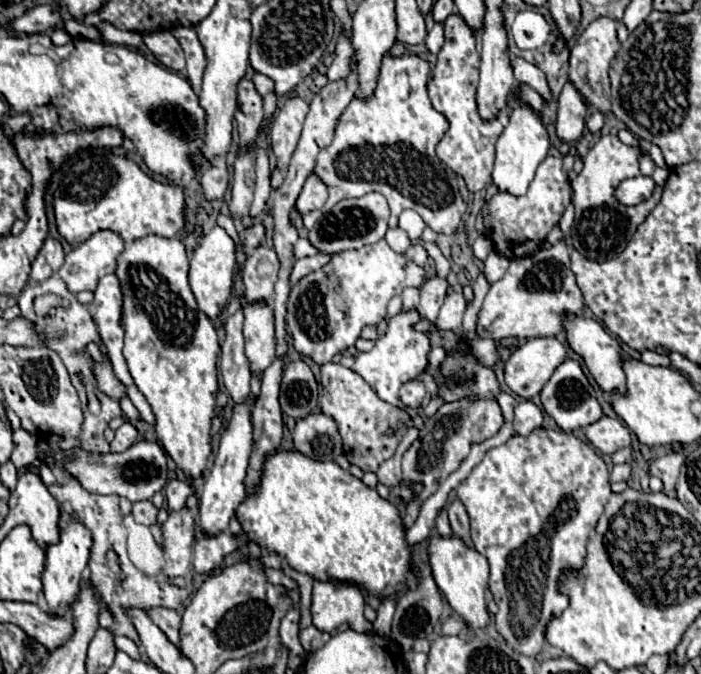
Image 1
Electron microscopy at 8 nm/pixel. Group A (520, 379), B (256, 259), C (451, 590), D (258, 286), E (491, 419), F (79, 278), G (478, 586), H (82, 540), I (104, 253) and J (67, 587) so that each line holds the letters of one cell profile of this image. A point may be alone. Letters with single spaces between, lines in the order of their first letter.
A
B D
C G
E
F I
H J

